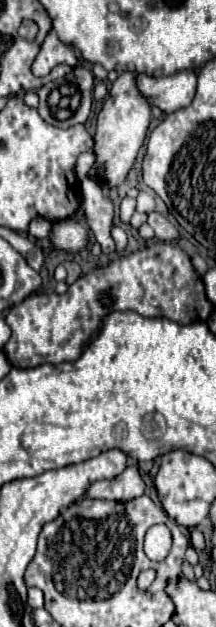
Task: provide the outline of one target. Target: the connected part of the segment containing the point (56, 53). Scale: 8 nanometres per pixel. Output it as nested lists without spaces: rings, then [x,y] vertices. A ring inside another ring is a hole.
[[[50,30],[34,64],[32,64],[32,72],[36,76],[46,76],[58,64],[76,66],[76,54],[74,54],[74,48],[70,44],[64,44],[58,38],[58,34],[54,30]]]

